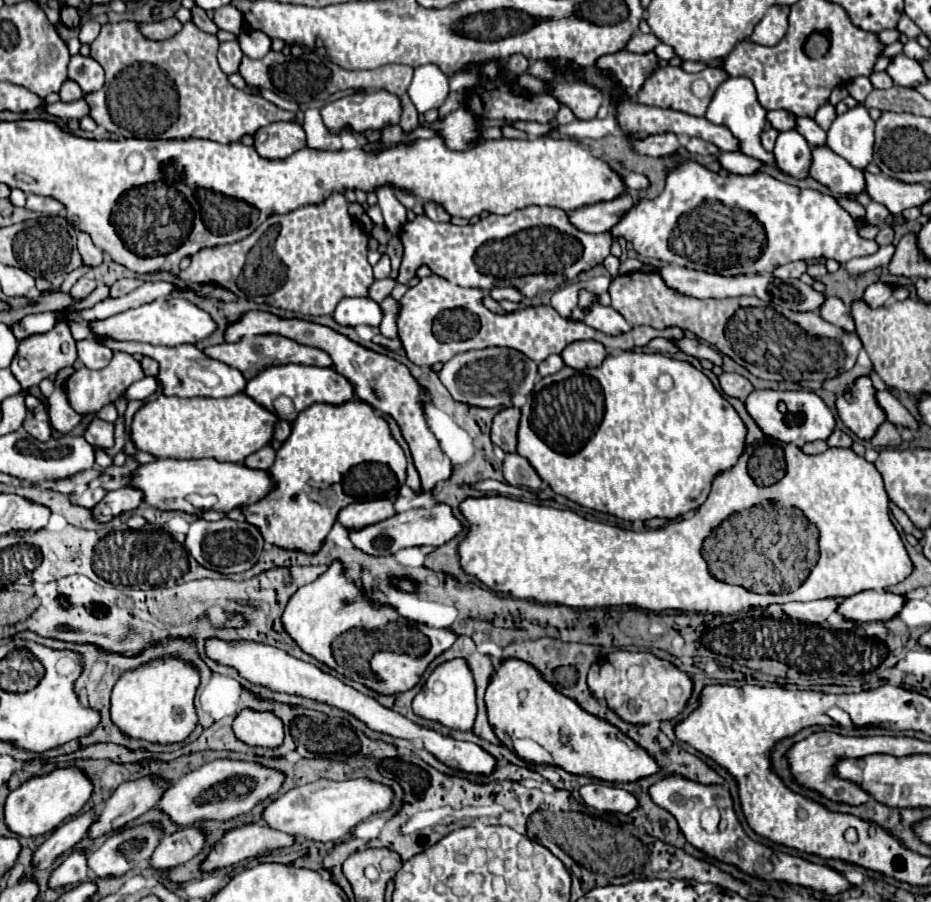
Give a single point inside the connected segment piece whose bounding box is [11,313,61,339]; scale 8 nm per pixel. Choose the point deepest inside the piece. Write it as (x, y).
(33, 324)

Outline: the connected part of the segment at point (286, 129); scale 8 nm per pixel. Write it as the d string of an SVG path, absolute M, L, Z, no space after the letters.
M271 123L265 143L257 143L257 153L265 159L285 159L305 147L305 131L299 123Z

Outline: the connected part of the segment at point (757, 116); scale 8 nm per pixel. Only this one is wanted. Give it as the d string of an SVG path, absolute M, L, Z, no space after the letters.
M729 77L729 79L725 79L725 81L717 87L717 91L715 91L715 95L713 95L713 99L711 99L709 107L707 107L705 117L707 117L711 123L729 127L735 137L743 139L743 141L741 141L741 151L743 151L745 155L755 157L755 159L763 161L765 165L771 165L771 167L777 169L775 155L773 155L771 151L765 151L763 145L761 145L761 141L759 141L759 135L761 135L761 131L763 131L763 127L765 127L765 123L767 123L765 113L767 113L767 111L765 111L765 109L759 105L759 101L757 101L755 87L753 87L751 79L747 79L747 77L735 77L735 79L731 79L731 77Z

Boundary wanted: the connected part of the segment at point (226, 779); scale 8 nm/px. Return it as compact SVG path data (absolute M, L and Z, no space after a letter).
M217 759L183 775L171 789L163 793L163 799L157 803L157 807L165 811L177 825L195 825L205 819L225 821L249 813L257 803L275 795L283 787L285 779L287 777L283 771L265 767L261 763Z

